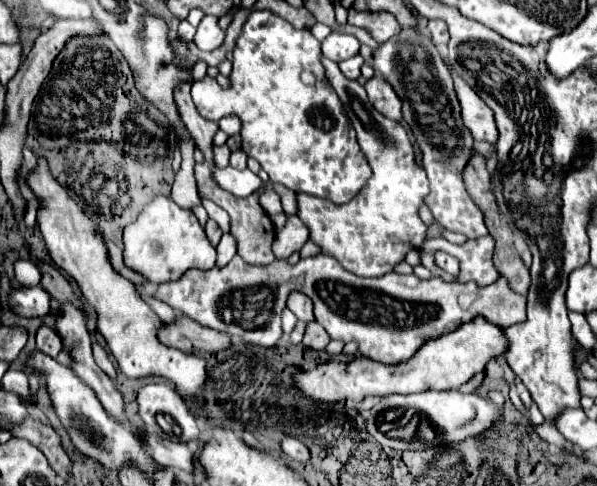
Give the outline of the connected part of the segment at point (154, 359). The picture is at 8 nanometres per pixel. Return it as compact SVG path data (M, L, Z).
M39 160L37 170L31 172L27 182L31 184L31 190L41 198L37 222L47 242L47 250L53 262L77 280L81 294L97 312L99 332L107 340L123 374L129 378L143 378L151 374L169 378L171 382L175 382L177 392L187 400L187 404L191 404L191 408L201 406L201 392L207 378L205 360L193 354L185 354L177 348L169 348L157 340L157 330L163 326L163 322L139 298L139 294L135 292L135 284L125 280L111 268L103 238L97 234L95 222L89 220L79 204L67 194L67 190L53 180L45 160Z

